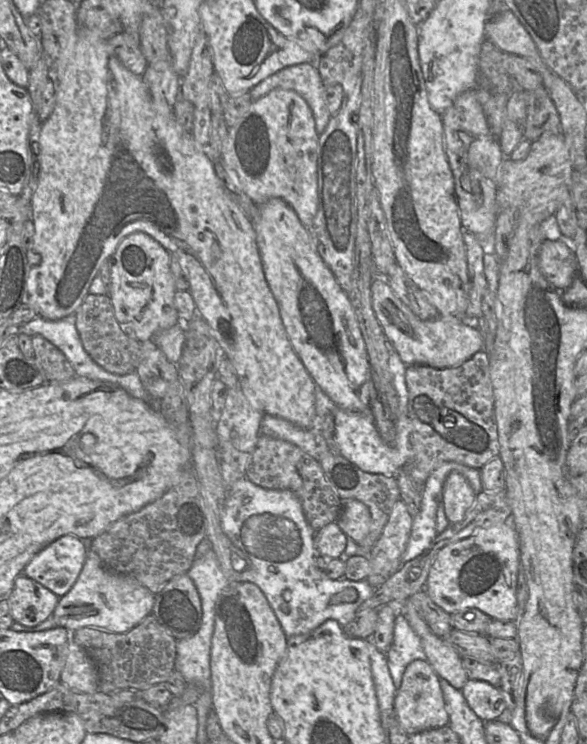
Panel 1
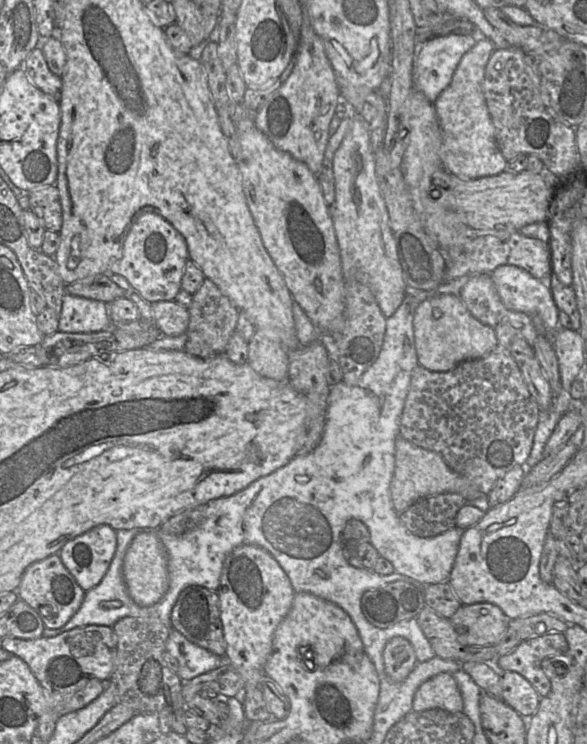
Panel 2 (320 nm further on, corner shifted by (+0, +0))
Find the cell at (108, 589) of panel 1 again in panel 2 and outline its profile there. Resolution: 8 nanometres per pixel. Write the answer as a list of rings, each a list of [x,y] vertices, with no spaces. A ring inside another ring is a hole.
[[[140,531],[127,548],[122,573],[130,598],[141,607],[158,603],[169,586],[168,561],[165,549],[156,531]]]

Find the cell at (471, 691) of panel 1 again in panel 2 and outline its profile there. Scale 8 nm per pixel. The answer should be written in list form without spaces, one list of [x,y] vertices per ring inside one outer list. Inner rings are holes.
[[[514,671],[504,672],[500,676],[501,699],[525,719],[535,714],[540,695],[531,683]]]

